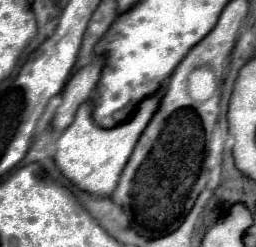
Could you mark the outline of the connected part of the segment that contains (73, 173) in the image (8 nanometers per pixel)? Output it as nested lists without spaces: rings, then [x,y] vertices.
[[[163,87],[155,93],[145,97],[139,105],[137,111],[125,119],[123,123],[115,125],[113,129],[103,129],[93,121],[93,99],[85,101],[77,115],[75,121],[61,133],[57,139],[57,151],[55,151],[55,163],[61,169],[61,173],[73,181],[79,189],[85,189],[89,193],[95,193],[99,197],[107,197],[115,191],[119,177],[123,173],[123,167],[127,165],[131,151],[135,147],[135,141],[139,141],[143,129],[147,127],[147,121],[155,115],[155,109],[159,107],[159,99],[163,97]]]

